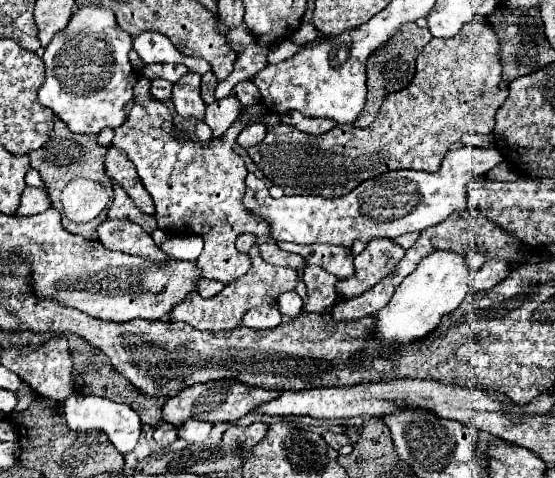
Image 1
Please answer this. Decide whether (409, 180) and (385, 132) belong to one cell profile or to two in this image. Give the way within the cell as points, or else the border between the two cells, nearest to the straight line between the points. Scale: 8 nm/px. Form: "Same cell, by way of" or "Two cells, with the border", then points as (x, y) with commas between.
Two cells, with the border (353, 189), (360, 186), (362, 181), (367, 181), (388, 171), (398, 169), (437, 171), (441, 167), (445, 154), (454, 147)

